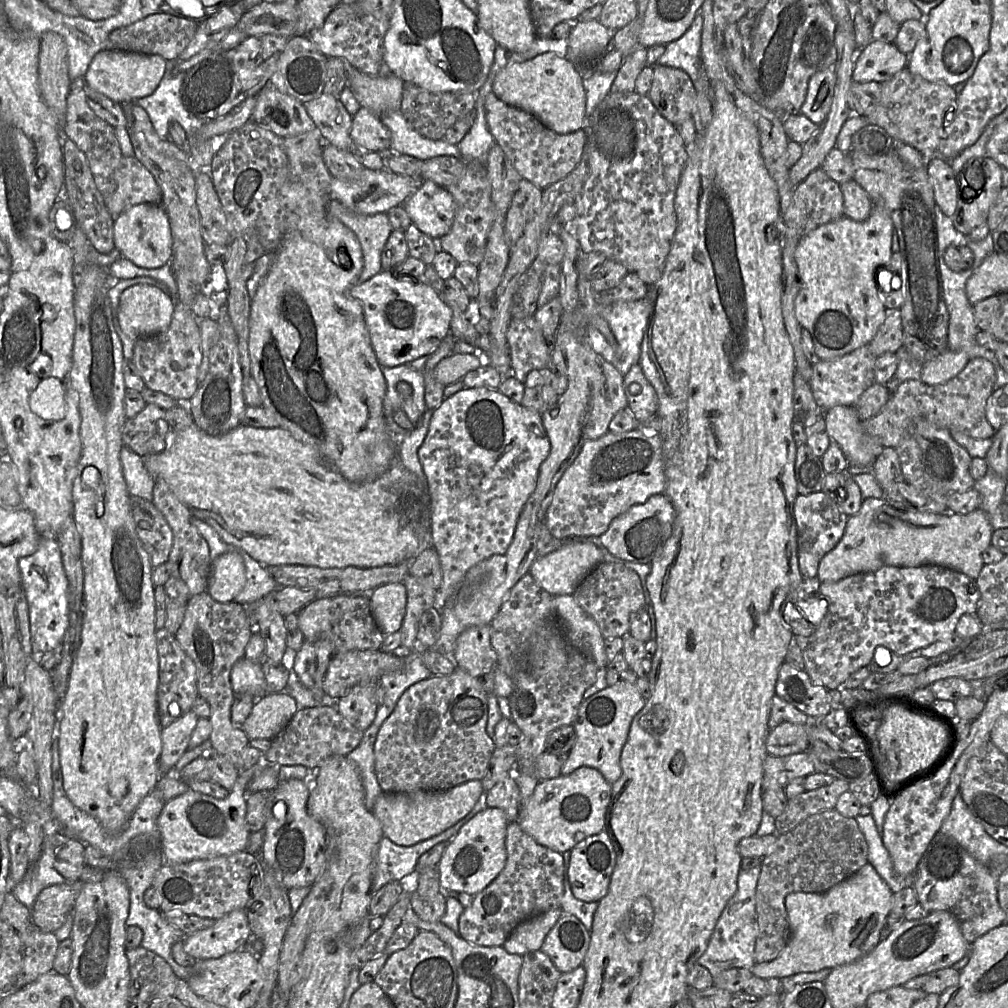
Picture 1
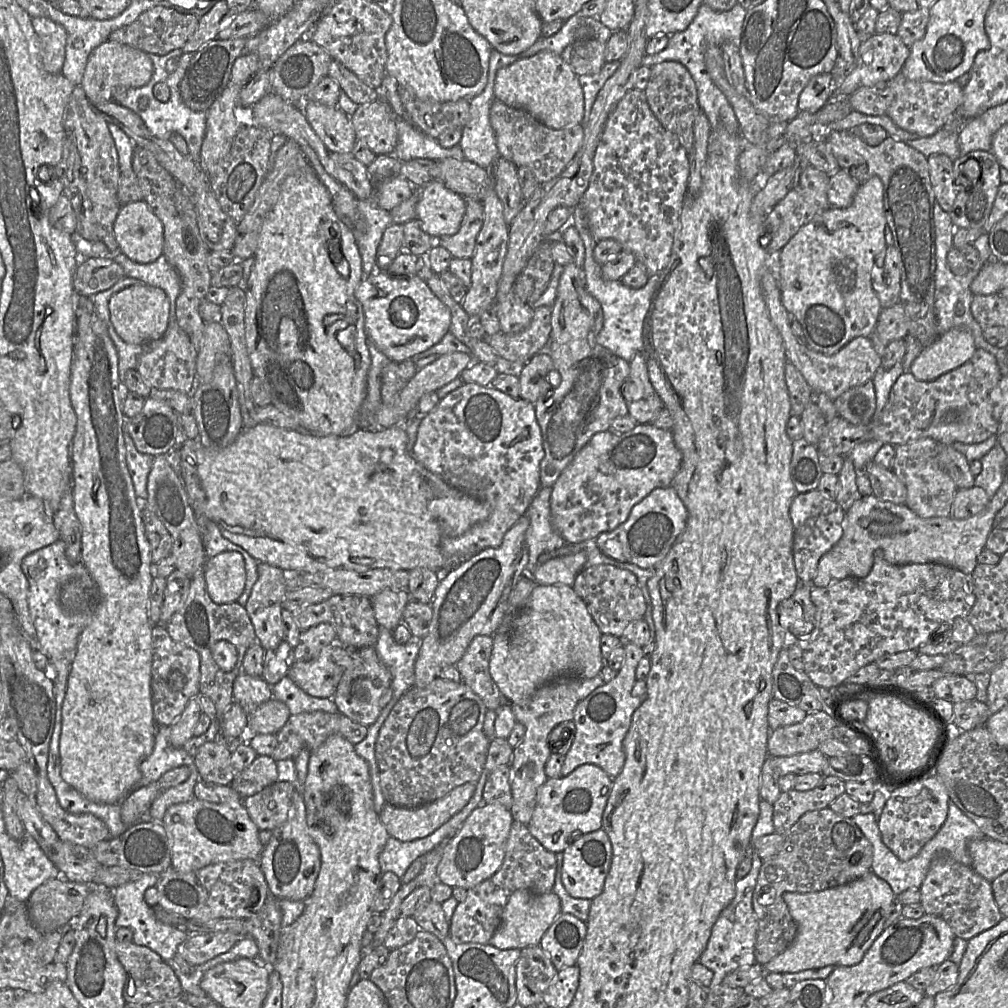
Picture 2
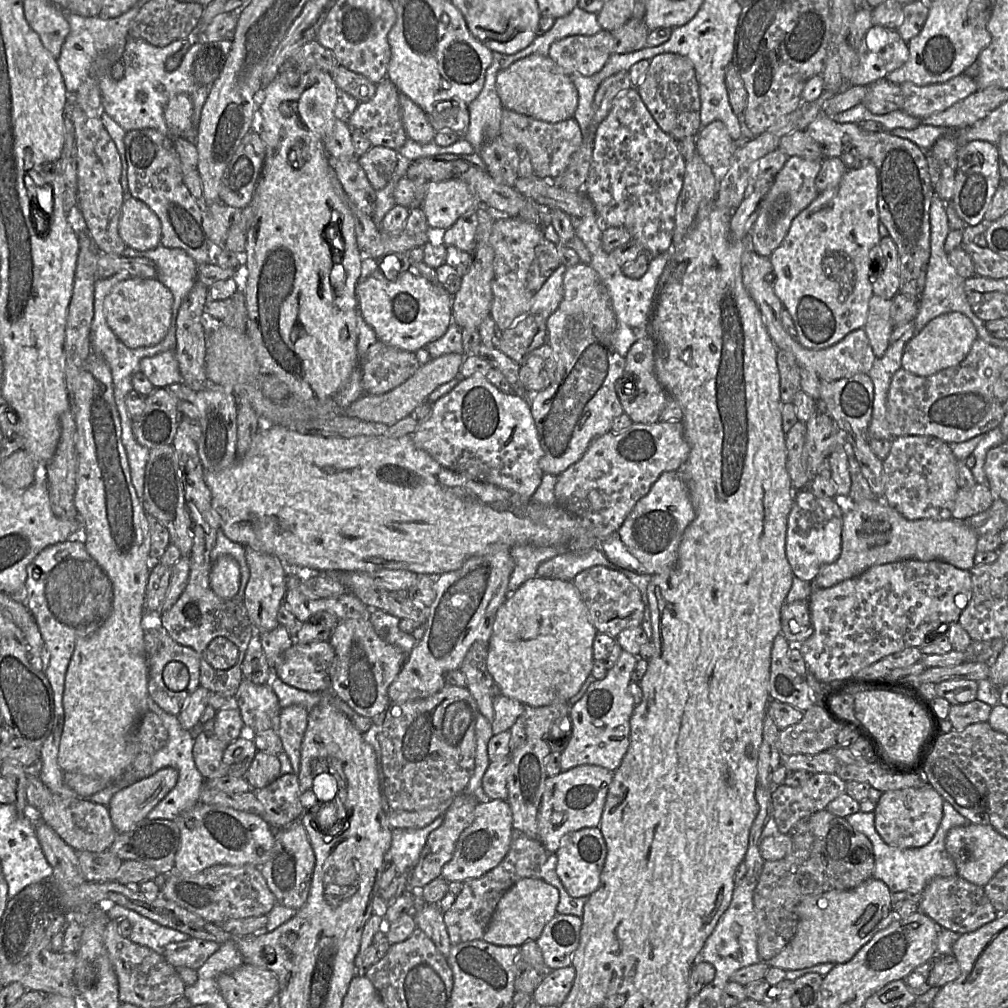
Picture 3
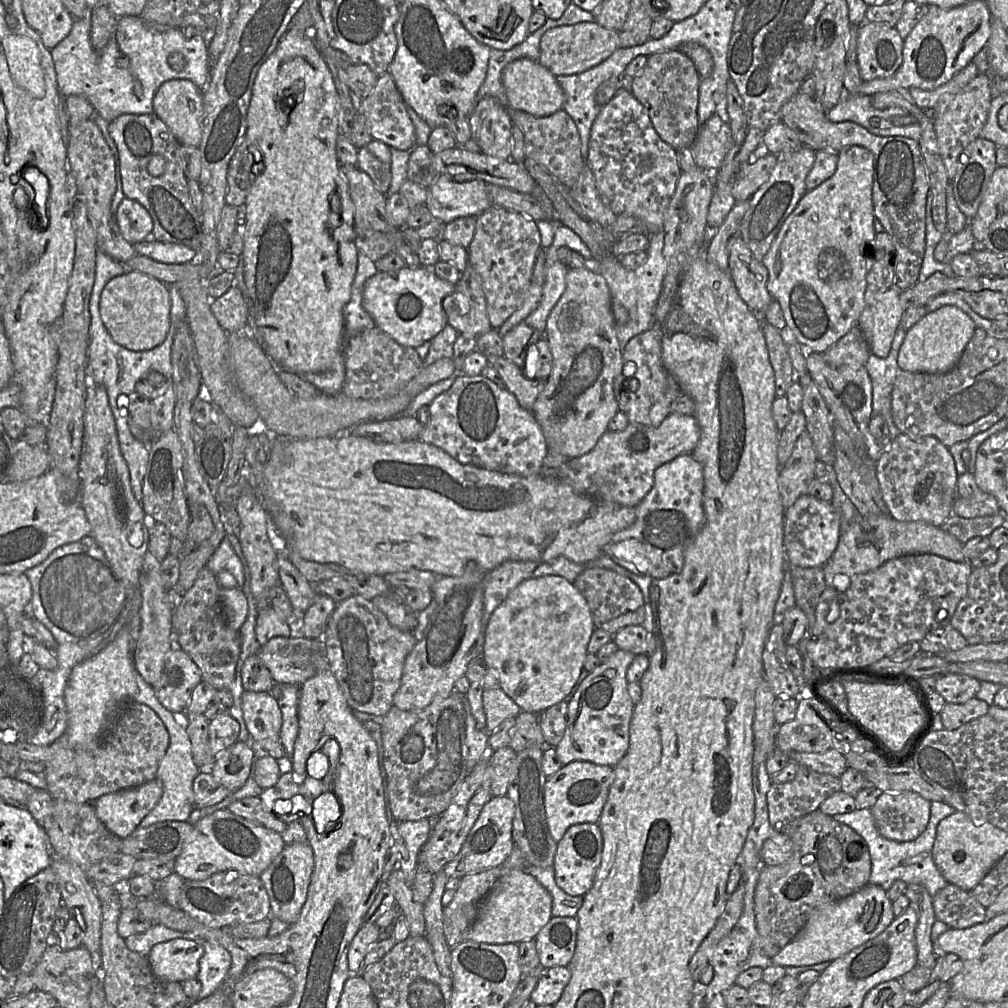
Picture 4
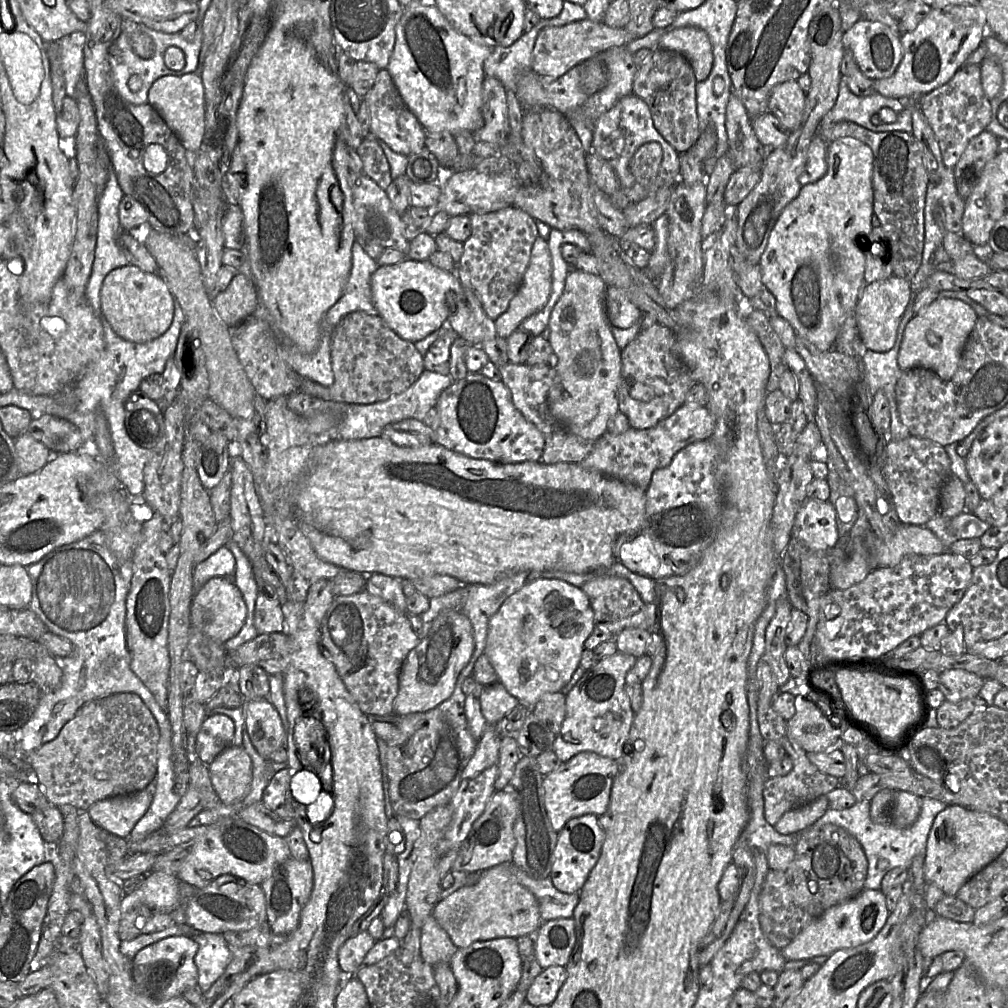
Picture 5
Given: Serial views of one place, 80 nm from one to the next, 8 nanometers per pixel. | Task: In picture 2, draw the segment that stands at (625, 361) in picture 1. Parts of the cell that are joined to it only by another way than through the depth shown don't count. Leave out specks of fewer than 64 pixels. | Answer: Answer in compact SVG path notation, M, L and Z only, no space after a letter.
M580 203L572 208L571 224L576 228L585 247L585 268L589 288L587 291L599 302L603 312L603 328L596 336L596 342L629 363L644 349L645 320L652 308L660 273L650 276L647 283L639 289L629 288L620 280L605 280L601 272L602 266L593 256L597 242L588 229L586 213Z

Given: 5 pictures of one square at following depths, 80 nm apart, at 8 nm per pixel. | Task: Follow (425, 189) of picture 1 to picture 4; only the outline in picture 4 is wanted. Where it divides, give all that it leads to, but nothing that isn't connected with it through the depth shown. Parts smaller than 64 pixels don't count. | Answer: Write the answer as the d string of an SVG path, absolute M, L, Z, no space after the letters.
M440 175L434 182L428 187L428 196L425 206L430 211L433 218L441 220L444 224L447 224L457 218L465 216L478 216L482 212L485 212L493 206L489 193L487 192L487 186L491 183L486 183L483 180L470 180L464 182L458 182L454 180L450 175Z

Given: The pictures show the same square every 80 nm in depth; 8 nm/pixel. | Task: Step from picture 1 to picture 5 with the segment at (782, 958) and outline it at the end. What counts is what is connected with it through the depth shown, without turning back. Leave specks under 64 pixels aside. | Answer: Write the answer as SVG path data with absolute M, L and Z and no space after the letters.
M863 890L857 897L833 906L806 926L788 946L781 950L786 961L830 956L837 950L855 948L871 941L884 927L890 915L881 890Z

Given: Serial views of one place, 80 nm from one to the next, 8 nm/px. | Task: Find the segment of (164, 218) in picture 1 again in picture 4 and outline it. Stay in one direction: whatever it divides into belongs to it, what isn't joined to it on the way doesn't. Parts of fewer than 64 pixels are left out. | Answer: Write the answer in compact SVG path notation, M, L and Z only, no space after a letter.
M124 198L116 212L116 219L123 237L132 244L149 239L153 232L153 219L139 202Z

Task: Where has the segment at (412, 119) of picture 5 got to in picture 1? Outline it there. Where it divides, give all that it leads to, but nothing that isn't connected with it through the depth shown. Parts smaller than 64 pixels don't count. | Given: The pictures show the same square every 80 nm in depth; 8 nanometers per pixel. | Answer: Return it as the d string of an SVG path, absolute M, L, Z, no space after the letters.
M361 107L352 117L351 138L354 147L384 155L390 150L391 134L381 118L371 110Z

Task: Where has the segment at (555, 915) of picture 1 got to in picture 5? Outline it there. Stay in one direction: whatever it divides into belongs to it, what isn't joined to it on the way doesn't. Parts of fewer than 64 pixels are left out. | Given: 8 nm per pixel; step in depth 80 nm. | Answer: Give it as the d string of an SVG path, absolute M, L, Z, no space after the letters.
M509 863L482 871L476 882L464 885L450 896L442 898L434 906L432 916L457 948L478 941L533 936L542 924L535 896L518 882Z

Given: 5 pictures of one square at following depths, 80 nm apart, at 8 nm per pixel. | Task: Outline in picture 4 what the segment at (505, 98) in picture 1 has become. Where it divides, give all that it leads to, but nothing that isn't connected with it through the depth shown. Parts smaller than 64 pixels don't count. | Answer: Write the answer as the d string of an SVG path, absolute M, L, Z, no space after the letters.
M521 58L509 63L502 71L501 80L509 107L514 110L524 111L537 117L545 117L563 108L565 95L557 77L538 61Z

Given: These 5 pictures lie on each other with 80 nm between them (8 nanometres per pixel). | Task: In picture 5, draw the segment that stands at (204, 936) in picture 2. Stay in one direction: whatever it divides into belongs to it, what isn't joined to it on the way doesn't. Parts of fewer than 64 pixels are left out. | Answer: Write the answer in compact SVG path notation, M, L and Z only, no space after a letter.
M170 936L141 949L132 959L132 975L137 991L159 1001L183 995L186 989L198 982L198 969L194 960L198 949L198 943L188 936Z

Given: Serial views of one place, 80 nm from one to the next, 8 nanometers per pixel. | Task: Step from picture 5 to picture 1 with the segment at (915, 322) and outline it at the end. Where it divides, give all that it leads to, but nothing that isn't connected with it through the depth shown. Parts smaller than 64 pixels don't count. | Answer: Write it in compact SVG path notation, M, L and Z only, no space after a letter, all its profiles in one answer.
M947 349L922 364L920 379L929 385L943 384L954 378L969 360L966 353Z

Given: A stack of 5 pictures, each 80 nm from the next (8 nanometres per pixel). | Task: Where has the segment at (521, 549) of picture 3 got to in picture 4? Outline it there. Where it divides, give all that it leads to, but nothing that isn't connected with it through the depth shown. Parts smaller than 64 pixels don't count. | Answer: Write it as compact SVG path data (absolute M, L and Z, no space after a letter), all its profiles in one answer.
M505 561L488 572L483 581L483 618L488 622L493 611L523 581L532 578L539 563L534 561Z

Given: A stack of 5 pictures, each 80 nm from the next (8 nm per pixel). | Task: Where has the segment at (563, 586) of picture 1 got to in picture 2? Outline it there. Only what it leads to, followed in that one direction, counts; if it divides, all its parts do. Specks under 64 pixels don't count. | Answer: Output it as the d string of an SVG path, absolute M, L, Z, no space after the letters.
M584 553L556 557L543 564L537 564L530 575L536 584L564 584L573 587L576 576L585 566L586 559Z

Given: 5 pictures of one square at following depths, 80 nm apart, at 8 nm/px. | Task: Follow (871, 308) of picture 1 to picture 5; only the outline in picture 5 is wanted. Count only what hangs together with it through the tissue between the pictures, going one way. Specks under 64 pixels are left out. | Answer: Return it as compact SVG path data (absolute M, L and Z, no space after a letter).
M843 137L827 144L827 172L818 181L803 185L799 194L781 212L768 239L768 244L763 252L758 265L761 270L761 279L765 287L776 299L776 310L794 329L796 334L809 340L817 349L829 351L833 349L836 338L846 318L855 313L861 292L865 286L864 272L866 258L864 245L866 236L871 232L873 208L873 162L874 156L871 148L865 143L852 137Z

